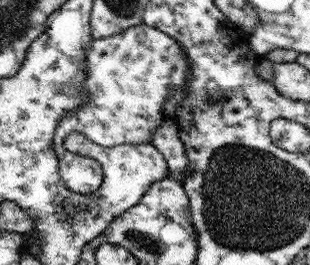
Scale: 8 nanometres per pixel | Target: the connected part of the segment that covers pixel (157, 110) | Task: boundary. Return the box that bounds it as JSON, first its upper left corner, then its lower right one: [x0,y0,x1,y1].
[55,23,190,195]

